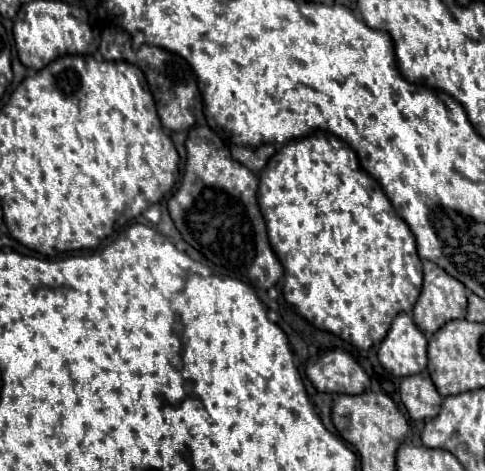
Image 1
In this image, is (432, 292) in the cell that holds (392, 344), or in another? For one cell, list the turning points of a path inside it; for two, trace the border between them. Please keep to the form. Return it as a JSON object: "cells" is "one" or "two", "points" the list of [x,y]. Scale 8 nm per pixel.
{"cells":"two","points":[[411,315],[413,321],[417,324],[417,327],[419,327],[419,329],[421,329],[421,331],[423,331],[423,333],[428,336]]}

